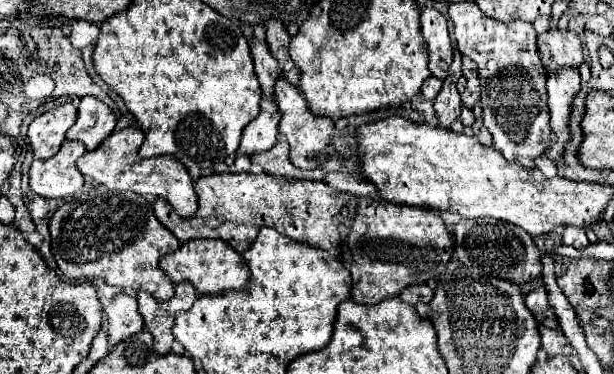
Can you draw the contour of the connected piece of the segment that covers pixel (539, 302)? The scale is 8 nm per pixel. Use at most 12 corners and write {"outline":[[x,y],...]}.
{"outline":[[545,287],[527,293],[525,305],[537,317],[541,311],[551,311]]}

